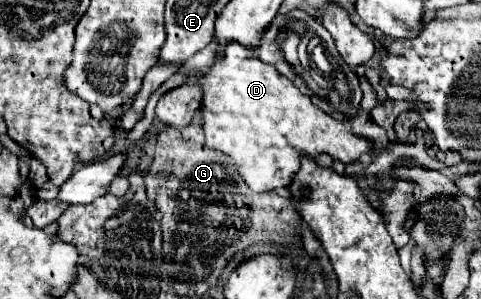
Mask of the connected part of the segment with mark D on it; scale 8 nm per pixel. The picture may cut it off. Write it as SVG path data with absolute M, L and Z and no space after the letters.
M229 42L221 54L205 74L187 78L185 84L199 84L203 90L201 116L207 146L227 154L253 192L287 186L293 172L299 170L301 154L319 156L327 152L343 164L371 154L371 144L365 138L355 136L349 124L327 116L291 80L271 64L261 62L251 48Z

